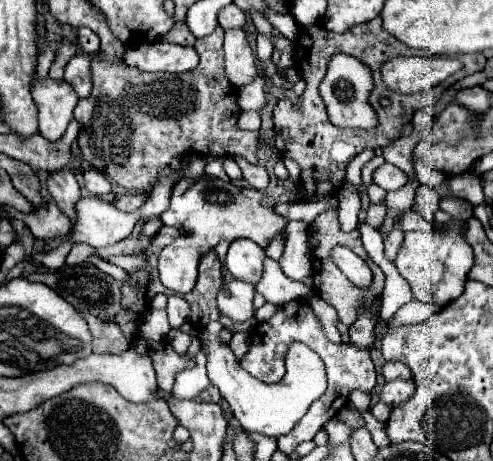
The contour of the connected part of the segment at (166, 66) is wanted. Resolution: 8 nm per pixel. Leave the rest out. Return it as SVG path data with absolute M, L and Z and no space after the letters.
M154 42L152 46L128 48L124 56L126 64L144 72L188 72L198 66L198 54L192 46L180 46L172 42Z

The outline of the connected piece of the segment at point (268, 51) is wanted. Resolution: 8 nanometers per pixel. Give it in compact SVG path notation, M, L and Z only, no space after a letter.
M258 34L258 48L256 48L256 54L258 54L258 66L260 66L262 70L266 68L266 62L272 58L272 52L274 52L274 48L272 48L270 40L268 40L266 36L260 36L260 34Z

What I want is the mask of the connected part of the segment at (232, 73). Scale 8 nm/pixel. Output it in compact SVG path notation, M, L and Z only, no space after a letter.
M228 30L224 38L224 62L228 64L226 78L234 88L242 88L258 76L252 48L248 46L246 34L242 30Z

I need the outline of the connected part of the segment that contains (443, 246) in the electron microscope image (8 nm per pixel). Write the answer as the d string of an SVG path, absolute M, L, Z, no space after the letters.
M452 218L442 228L432 232L408 232L404 236L404 242L400 246L396 268L398 272L408 280L412 294L420 302L446 306L448 302L456 300L464 292L466 284L466 272L470 270L470 264L474 264L474 252L464 236L464 224L466 220Z

